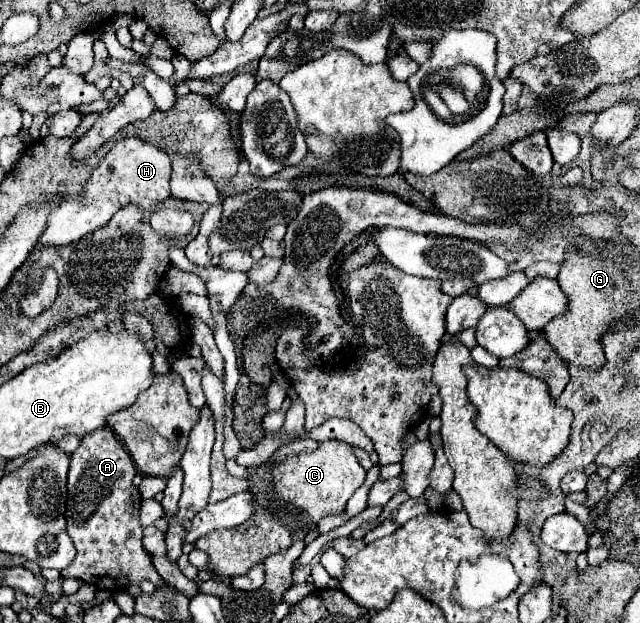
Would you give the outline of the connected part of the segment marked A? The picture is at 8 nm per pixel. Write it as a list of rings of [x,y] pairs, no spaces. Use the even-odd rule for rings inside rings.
[[[100,428],[94,434],[84,436],[84,446],[72,454],[70,470],[68,470],[68,500],[66,500],[66,522],[68,534],[76,546],[76,558],[64,568],[62,576],[72,576],[94,584],[98,590],[122,592],[128,584],[140,584],[142,580],[150,580],[154,586],[162,584],[160,574],[154,570],[150,562],[150,554],[142,548],[142,528],[138,522],[140,510],[140,492],[132,486],[132,478],[136,476],[136,466],[124,450],[122,442],[117,439],[110,428]]]

